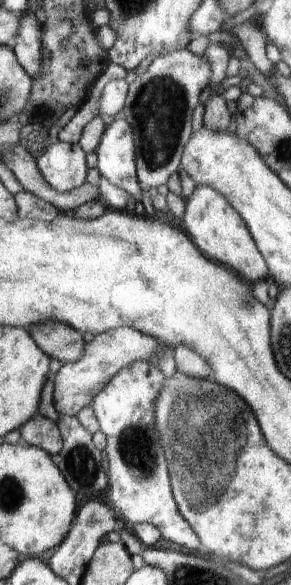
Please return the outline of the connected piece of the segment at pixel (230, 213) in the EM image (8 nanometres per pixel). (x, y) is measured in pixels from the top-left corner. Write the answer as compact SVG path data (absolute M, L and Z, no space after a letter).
M196 185L185 201L184 226L188 236L208 258L228 268L235 268L246 280L253 283L268 276L267 261L262 258L246 221L229 203L229 200L210 185Z

